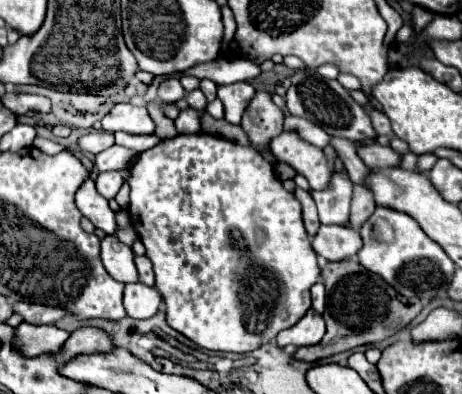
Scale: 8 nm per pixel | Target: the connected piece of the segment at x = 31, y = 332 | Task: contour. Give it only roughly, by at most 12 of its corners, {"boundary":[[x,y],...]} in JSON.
{"boundary":[[54,325],[16,327],[16,347],[36,357],[54,353],[68,331]]}

